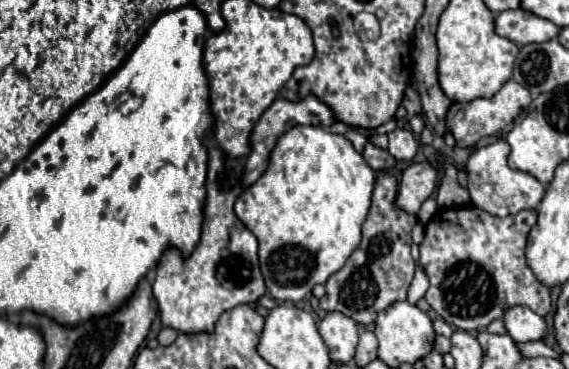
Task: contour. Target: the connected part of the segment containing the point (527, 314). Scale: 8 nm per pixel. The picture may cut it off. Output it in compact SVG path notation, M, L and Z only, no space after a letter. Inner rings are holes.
M511 306L503 314L503 322L507 328L507 334L515 342L531 342L531 340L541 340L547 332L545 320L529 310L527 306Z

